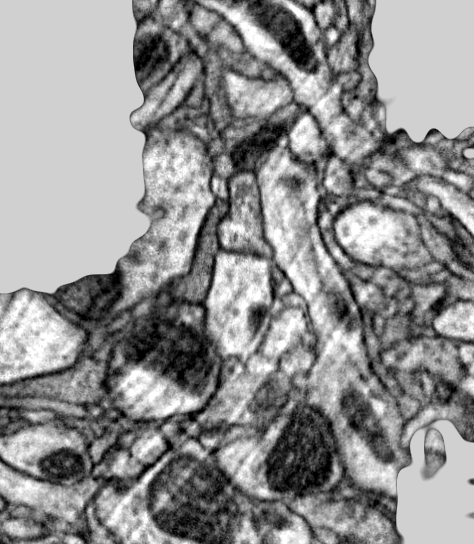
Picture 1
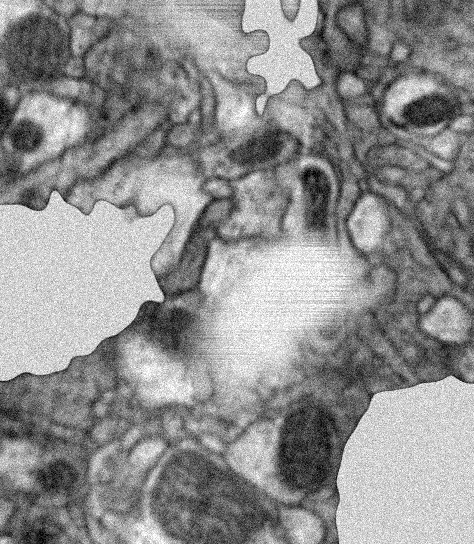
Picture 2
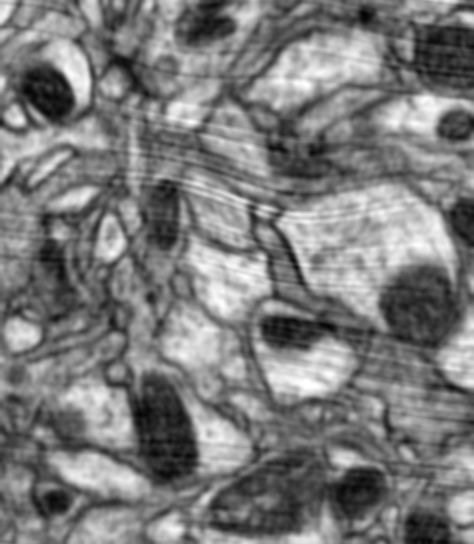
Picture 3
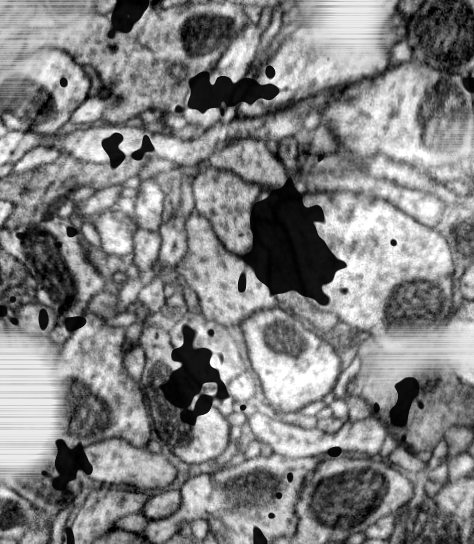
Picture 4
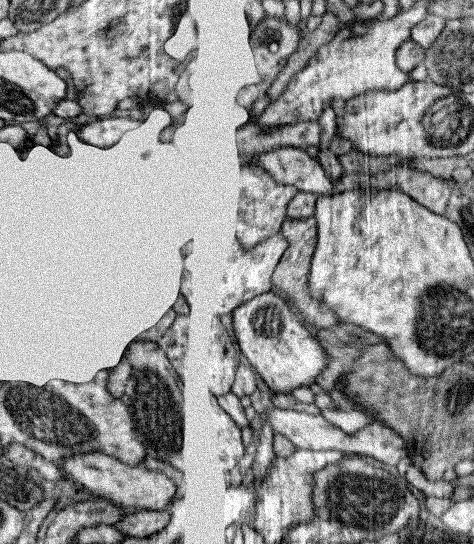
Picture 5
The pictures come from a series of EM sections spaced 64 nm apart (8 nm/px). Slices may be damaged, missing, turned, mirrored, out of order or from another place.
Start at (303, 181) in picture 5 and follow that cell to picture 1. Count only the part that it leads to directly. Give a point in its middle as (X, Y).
(247, 98)

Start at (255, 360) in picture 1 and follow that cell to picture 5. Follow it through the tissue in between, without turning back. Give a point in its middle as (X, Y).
(245, 382)

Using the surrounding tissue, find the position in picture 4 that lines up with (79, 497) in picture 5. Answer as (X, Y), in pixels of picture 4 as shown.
(102, 490)

